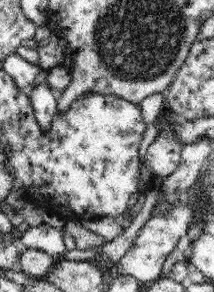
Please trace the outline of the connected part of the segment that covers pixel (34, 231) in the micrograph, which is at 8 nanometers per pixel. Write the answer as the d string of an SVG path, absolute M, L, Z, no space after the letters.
M48 224L29 227L20 236L17 236L17 244L23 249L37 249L49 255L57 256L66 251L63 233Z

